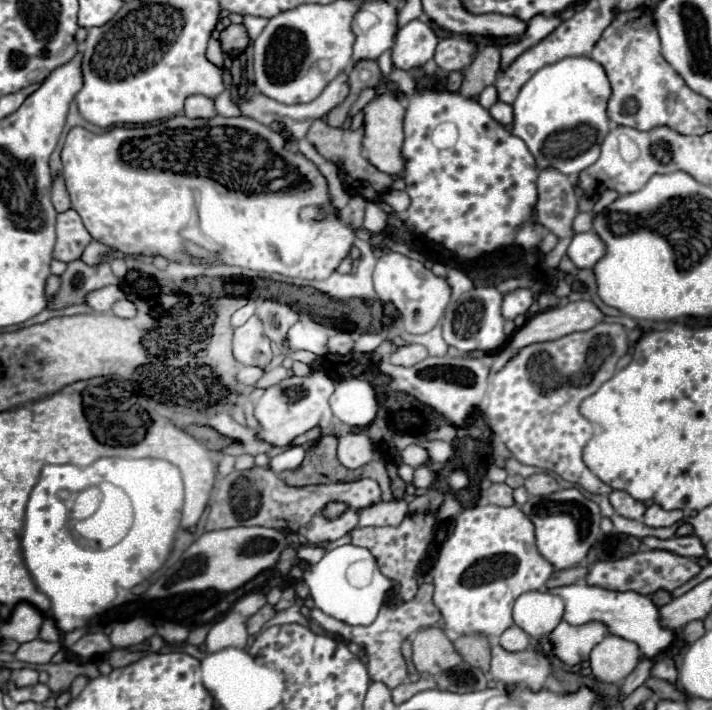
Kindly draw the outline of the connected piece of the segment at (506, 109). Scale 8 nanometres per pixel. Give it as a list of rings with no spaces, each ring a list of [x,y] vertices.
[[[497,102],[489,108],[491,116],[503,124],[503,126],[511,126],[513,124],[513,106],[511,104],[505,104],[505,102]]]

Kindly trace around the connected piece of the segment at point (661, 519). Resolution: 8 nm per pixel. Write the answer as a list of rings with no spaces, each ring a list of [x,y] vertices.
[[[651,504],[645,512],[643,522],[651,528],[661,528],[661,526],[673,526],[683,520],[683,510],[665,510],[659,504]]]

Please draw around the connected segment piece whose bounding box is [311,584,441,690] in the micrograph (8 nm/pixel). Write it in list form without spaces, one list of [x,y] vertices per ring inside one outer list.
[[[421,584],[419,586],[419,592],[417,596],[411,600],[411,602],[405,602],[397,608],[391,608],[391,606],[383,606],[377,620],[369,626],[351,626],[351,624],[343,624],[327,614],[323,614],[319,608],[313,608],[311,610],[311,618],[315,618],[315,622],[325,628],[329,634],[335,634],[335,636],[341,636],[343,640],[347,642],[355,642],[355,644],[361,644],[367,652],[367,658],[369,658],[369,676],[373,682],[383,682],[389,690],[397,688],[399,684],[403,684],[407,680],[407,664],[405,664],[405,658],[401,656],[401,644],[405,642],[407,636],[411,636],[413,632],[417,630],[423,630],[423,628],[431,628],[431,626],[437,626],[439,620],[441,620],[441,612],[435,608],[433,604],[433,584]]]

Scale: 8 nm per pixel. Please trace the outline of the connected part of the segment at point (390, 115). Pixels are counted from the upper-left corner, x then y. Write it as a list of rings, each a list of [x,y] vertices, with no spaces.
[[[385,92],[373,98],[363,108],[363,150],[367,160],[379,168],[385,174],[397,176],[403,170],[403,158],[401,158],[401,144],[403,144],[403,116],[405,108],[397,100],[397,96]]]

